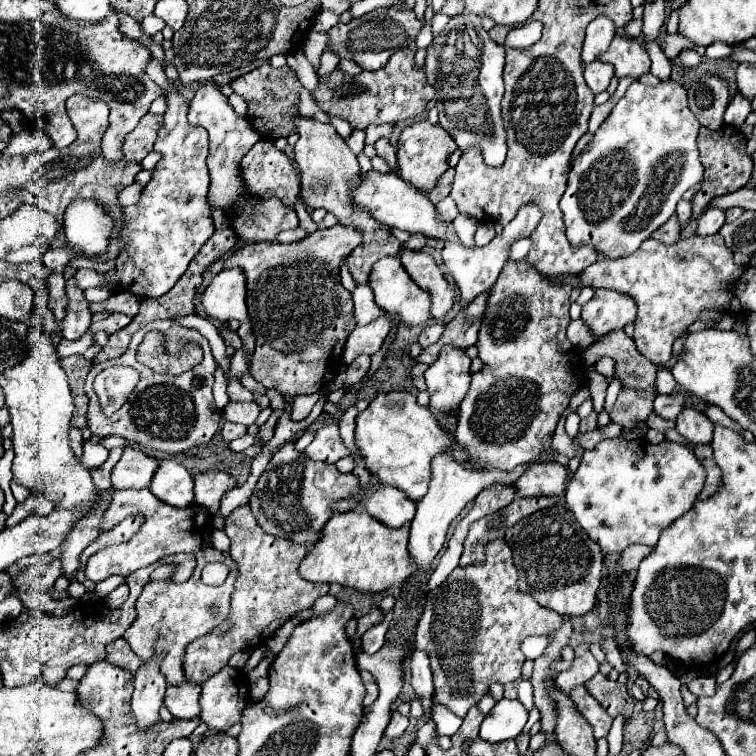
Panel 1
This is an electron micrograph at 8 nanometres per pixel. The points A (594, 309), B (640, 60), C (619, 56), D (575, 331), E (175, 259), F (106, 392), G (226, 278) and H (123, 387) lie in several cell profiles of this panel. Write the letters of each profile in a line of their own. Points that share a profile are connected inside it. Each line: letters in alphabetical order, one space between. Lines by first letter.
A
B C
D
E
F H
G

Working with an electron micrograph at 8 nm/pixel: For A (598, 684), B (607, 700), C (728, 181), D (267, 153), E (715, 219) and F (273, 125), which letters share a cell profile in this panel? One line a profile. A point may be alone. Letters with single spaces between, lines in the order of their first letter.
A B
C
D
E
F

